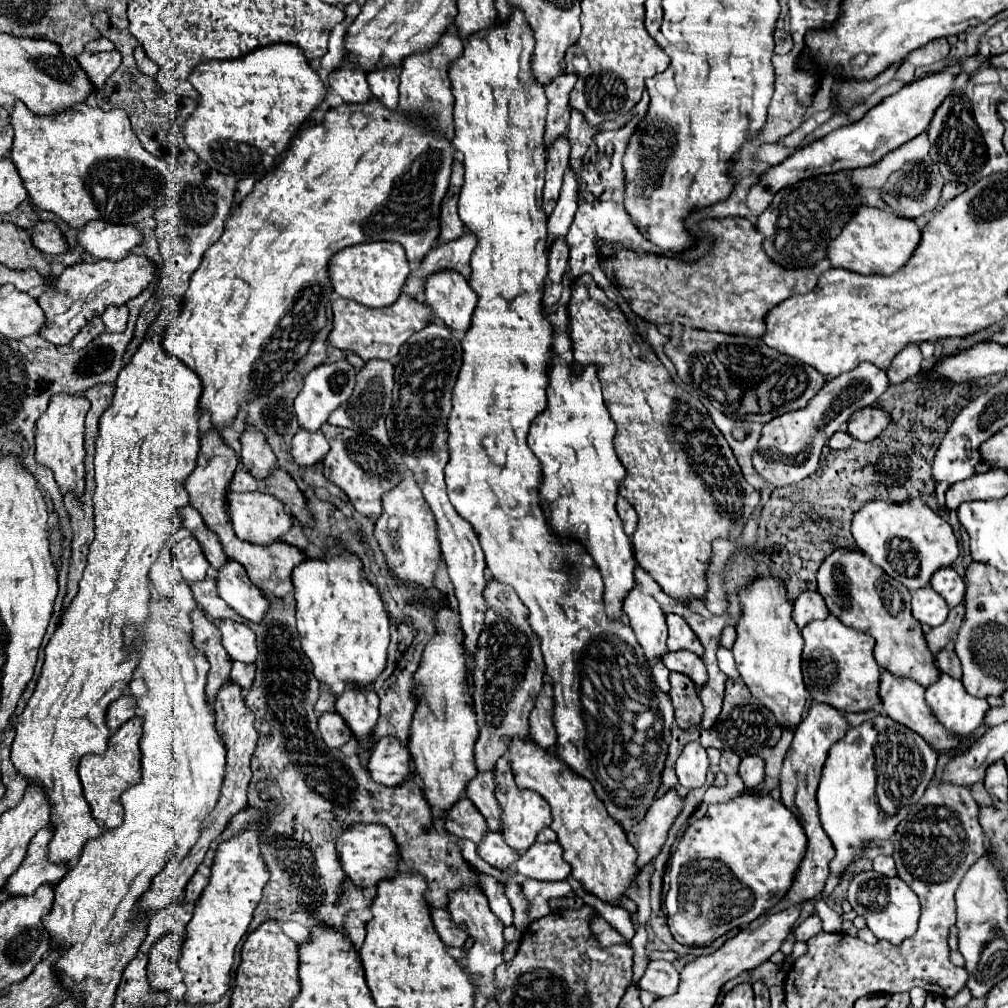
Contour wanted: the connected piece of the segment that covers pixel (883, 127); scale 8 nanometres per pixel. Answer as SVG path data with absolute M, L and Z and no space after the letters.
M960 65L950 67L948 71L934 73L928 77L922 77L906 87L902 87L898 93L886 97L878 105L874 105L860 121L840 127L832 131L830 135L796 149L784 163L774 165L768 169L760 181L768 183L770 191L780 191L788 185L794 185L802 179L810 179L816 175L828 175L836 171L850 171L858 167L868 167L878 163L886 153L900 149L904 143L914 139L916 135L924 133L934 117L934 111L940 107L940 103L946 99L946 95L952 91L952 83L956 79L956 73L960 71Z

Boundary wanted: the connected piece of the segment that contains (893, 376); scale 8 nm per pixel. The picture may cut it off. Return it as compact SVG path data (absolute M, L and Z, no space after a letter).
M918 345L906 347L902 353L898 353L894 357L894 363L888 367L888 371L886 371L888 381L892 385L900 385L900 383L908 381L910 377L914 377L920 371L920 363L922 363L920 347Z

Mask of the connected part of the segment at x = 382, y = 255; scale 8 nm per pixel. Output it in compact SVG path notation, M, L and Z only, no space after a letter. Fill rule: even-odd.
M390 241L352 245L338 251L328 261L328 277L332 281L334 291L344 299L352 299L356 303L374 309L388 307L398 299L408 273L410 273L410 265L404 247L400 243L390 243Z

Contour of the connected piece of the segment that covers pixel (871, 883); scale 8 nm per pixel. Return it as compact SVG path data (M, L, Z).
M862 871L850 881L848 901L852 909L864 917L866 925L878 939L902 943L902 939L914 935L914 927L918 925L920 917L920 905L914 891L900 877L884 877L876 871Z

